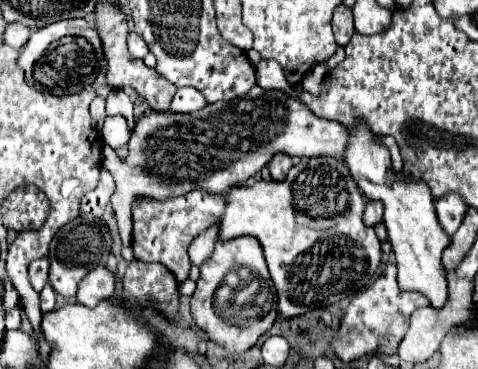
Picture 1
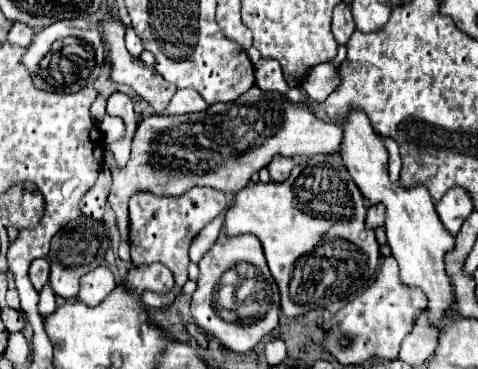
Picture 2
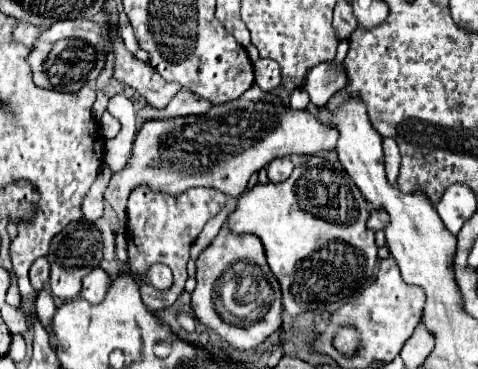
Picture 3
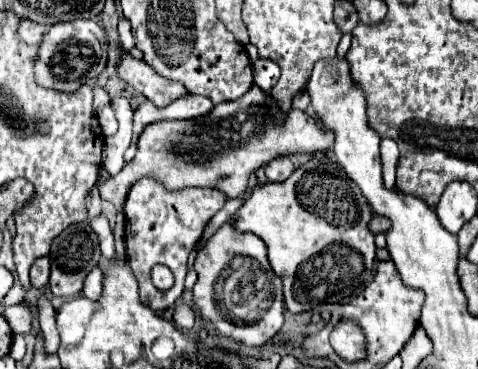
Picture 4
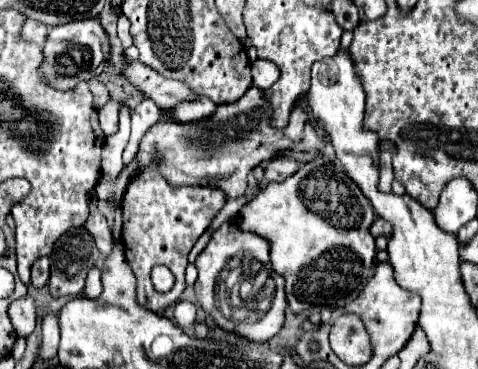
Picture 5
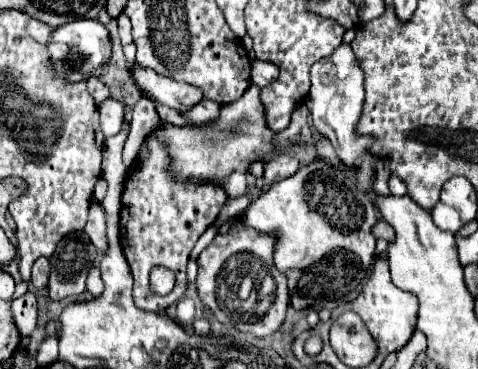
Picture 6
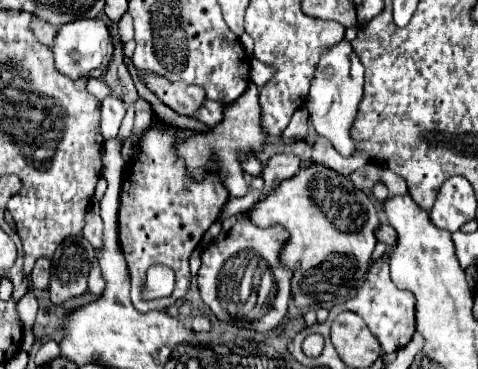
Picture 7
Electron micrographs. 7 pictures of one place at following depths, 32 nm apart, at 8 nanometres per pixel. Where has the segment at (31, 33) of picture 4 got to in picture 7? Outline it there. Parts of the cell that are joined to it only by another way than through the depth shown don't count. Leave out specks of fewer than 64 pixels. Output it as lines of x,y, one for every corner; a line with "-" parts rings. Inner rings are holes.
34,20
34,22
32,22
32,32
34,32
34,36
36,36
42,44
52,46
54,36
56,36
56,30
58,30
56,26
52,26
52,24
44,22
44,20

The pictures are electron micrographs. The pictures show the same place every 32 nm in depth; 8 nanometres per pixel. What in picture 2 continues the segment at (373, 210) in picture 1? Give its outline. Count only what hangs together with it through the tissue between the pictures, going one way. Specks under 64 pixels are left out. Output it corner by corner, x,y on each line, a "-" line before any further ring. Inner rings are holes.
376,204
368,210
368,216
366,216
366,224
368,228
376,230
380,226
384,226
384,220
386,220
386,212
384,212
384,206
382,204

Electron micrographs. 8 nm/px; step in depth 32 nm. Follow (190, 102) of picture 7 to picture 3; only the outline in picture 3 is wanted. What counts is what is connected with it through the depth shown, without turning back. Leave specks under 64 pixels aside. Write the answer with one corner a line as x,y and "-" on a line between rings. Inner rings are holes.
112,38
114,54
116,54
116,68
114,76
132,86
140,96
144,96
154,108
166,108
168,102
180,92
180,84
166,82
150,64
136,60
122,44
122,38

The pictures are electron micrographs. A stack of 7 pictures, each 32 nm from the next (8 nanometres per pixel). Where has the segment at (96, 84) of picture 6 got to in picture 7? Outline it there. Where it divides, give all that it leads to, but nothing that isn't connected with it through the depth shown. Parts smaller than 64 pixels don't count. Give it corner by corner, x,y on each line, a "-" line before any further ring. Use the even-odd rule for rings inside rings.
90,78
88,80
88,92
94,94
98,100
104,100
110,94
110,88
102,78

